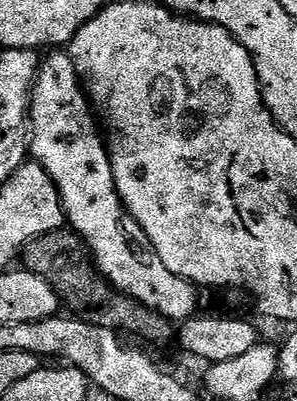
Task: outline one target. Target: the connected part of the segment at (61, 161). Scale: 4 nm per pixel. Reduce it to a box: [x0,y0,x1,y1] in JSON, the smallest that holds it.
[29,49,197,321]

